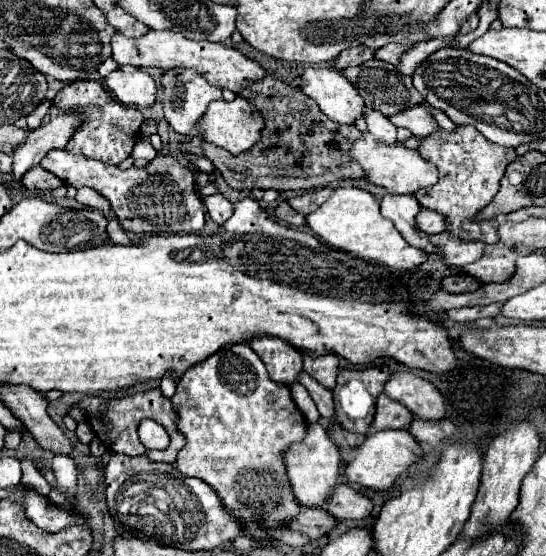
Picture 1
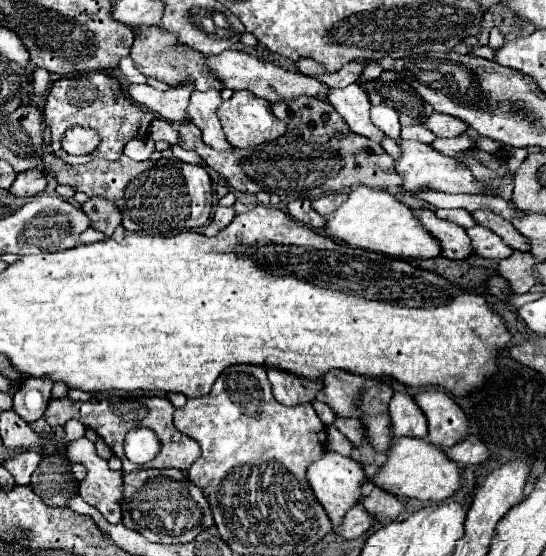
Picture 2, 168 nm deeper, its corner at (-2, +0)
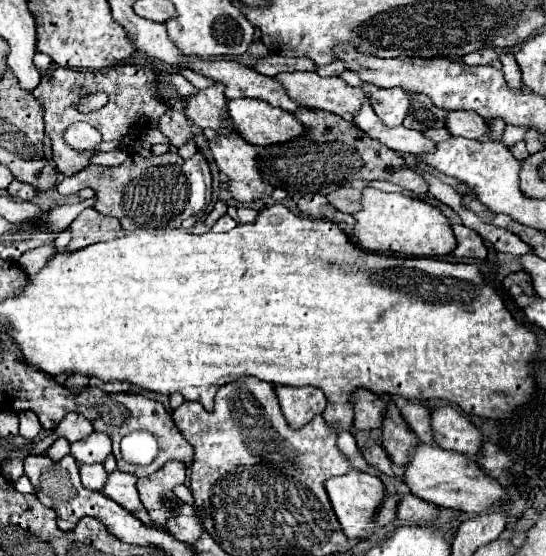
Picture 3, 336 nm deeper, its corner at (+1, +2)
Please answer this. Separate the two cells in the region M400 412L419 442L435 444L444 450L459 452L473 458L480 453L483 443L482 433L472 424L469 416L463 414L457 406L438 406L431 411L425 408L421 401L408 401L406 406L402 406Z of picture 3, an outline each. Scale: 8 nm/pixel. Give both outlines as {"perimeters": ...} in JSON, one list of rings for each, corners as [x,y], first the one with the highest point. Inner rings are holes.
{"perimeters":[[[[408,401],[406,406],[402,406],[400,412],[412,433],[418,437],[419,442],[434,444],[430,418],[431,410],[425,408],[421,401]]],[[[438,406],[431,411],[430,418],[435,445],[473,458],[480,453],[482,433],[457,406]]]]}

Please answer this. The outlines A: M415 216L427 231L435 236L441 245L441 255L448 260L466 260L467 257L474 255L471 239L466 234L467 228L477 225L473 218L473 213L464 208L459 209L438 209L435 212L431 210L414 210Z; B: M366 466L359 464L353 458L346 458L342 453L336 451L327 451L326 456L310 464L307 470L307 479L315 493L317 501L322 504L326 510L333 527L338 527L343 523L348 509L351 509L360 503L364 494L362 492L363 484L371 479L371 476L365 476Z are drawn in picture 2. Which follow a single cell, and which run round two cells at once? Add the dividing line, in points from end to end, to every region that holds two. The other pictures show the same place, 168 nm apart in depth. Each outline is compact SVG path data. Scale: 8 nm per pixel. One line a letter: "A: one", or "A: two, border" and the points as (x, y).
A: two, border (435, 212), (438, 217), (449, 219), (466, 228)
B: one

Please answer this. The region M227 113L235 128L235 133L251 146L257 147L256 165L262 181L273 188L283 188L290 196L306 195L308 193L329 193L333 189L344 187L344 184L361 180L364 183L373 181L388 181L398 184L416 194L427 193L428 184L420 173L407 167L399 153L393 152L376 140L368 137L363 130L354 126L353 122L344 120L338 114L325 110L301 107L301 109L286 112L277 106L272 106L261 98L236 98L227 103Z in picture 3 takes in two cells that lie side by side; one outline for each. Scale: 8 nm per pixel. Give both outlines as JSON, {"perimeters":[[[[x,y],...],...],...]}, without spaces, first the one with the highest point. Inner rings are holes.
{"perimeters":[[[[243,97],[230,99],[227,103],[226,112],[229,113],[235,133],[240,135],[248,144],[257,148],[293,140],[304,131],[304,127],[296,120],[293,113],[286,112],[286,110],[282,110],[277,106],[272,106],[272,104],[261,100],[261,98]]],[[[301,107],[293,116],[304,127],[300,136],[287,142],[259,147],[256,165],[262,181],[273,188],[283,188],[290,196],[308,193],[329,193],[344,184],[361,180],[364,183],[388,181],[416,194],[427,193],[428,184],[420,173],[407,167],[399,153],[393,152],[368,137],[353,122],[325,110]]]]}

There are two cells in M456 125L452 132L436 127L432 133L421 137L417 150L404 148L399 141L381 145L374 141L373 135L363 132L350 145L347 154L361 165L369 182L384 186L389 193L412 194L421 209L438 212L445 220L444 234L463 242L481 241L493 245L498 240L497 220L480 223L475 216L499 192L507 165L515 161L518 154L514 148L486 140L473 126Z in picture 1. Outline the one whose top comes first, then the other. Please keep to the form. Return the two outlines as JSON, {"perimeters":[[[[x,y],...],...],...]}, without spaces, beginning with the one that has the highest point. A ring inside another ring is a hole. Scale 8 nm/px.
{"perimeters":[[[[456,125],[452,132],[438,126],[419,140],[416,152],[421,155],[422,160],[437,167],[438,179],[436,184],[415,189],[412,196],[416,198],[421,209],[433,210],[442,216],[446,225],[444,234],[463,242],[481,241],[485,245],[493,245],[498,240],[497,220],[480,223],[475,220],[475,216],[499,192],[507,165],[515,161],[518,154],[514,148],[486,140],[473,126]]],[[[363,132],[350,145],[347,154],[354,163],[361,165],[362,171],[365,171],[365,178],[369,182],[384,186],[389,193],[413,194],[415,189],[437,183],[437,167],[433,167],[430,162],[422,160],[421,155],[416,150],[404,148],[399,141],[396,144],[381,145],[374,141],[373,135]]]]}

